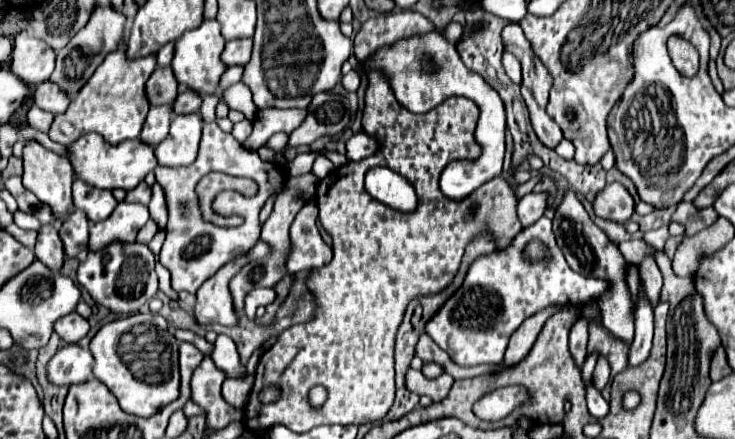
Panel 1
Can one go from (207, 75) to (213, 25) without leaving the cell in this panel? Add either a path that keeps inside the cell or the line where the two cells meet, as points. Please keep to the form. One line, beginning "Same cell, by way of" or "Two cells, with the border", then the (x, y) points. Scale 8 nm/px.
Same cell, by way of (207, 52)

